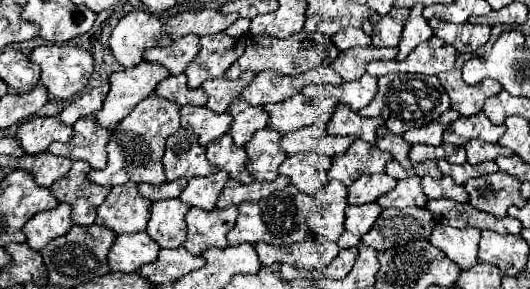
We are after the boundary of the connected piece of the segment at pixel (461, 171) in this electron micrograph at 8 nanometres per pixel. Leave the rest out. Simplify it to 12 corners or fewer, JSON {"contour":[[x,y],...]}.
{"contour":[[437,160],[445,176],[457,184],[469,178],[491,174],[497,170],[495,162],[481,162],[455,166],[447,160]]}

